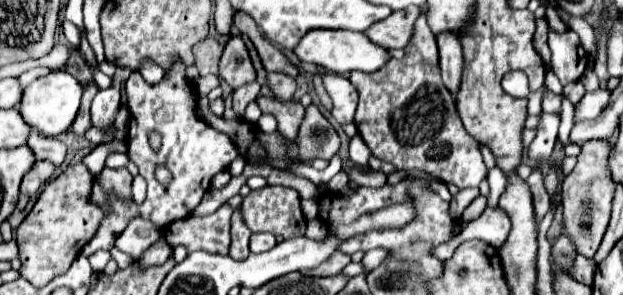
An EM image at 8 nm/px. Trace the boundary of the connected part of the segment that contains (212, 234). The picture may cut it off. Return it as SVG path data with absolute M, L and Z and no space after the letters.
M224 204L214 214L190 216L166 230L166 242L172 248L184 246L186 252L212 252L228 256L230 250L230 216L232 206Z

